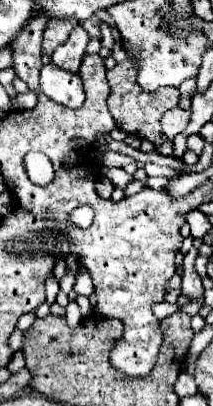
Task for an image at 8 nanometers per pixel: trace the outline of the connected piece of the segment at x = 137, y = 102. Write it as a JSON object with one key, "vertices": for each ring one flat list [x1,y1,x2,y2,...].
{"vertices":[[127,59,123,63,119,63,119,65,115,65,111,71,107,71,107,79,109,79,109,85,111,85,111,95,107,99,107,107,109,107,117,127,123,129,129,135,149,139,156,146,156,151,161,155,175,157,173,141,163,138,161,117,165,115,165,111,177,107,179,89,159,89,155,93,145,93,143,89,139,89,135,85,135,67]]}

